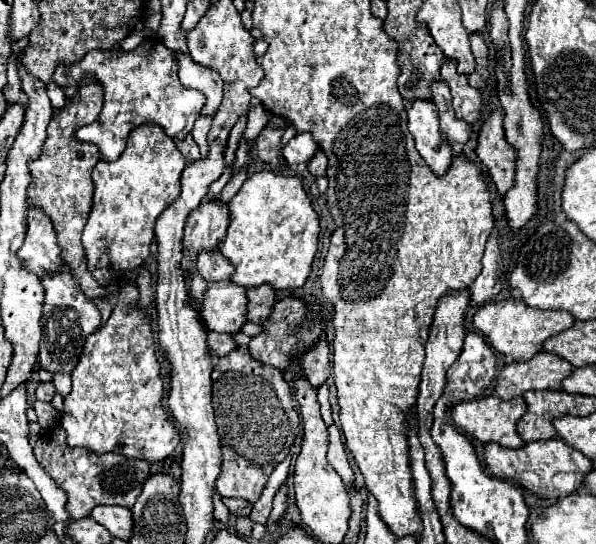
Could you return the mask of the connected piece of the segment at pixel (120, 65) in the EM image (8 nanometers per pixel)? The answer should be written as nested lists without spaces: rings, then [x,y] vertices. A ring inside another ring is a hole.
[[[144,40],[136,50],[90,50],[80,62],[66,66],[58,64],[58,68],[52,74],[54,82],[66,82],[64,94],[76,96],[78,94],[78,82],[84,74],[90,74],[96,78],[104,88],[104,108],[98,116],[98,120],[90,126],[82,126],[76,132],[76,138],[80,142],[92,142],[100,150],[100,160],[112,162],[118,158],[124,148],[130,132],[146,122],[158,124],[170,138],[184,140],[196,118],[200,116],[200,110],[206,102],[202,92],[188,90],[178,80],[178,60],[174,50],[162,46],[160,40]]]

